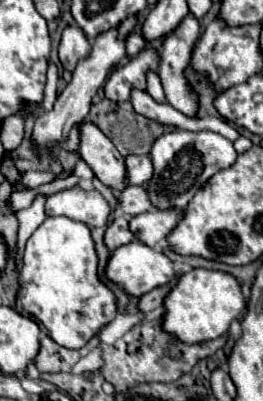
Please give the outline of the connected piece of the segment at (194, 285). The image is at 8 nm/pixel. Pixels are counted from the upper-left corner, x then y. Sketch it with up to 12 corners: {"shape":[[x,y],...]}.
{"shape":[[191,269],[165,297],[163,329],[217,339],[247,313],[237,277]]}

